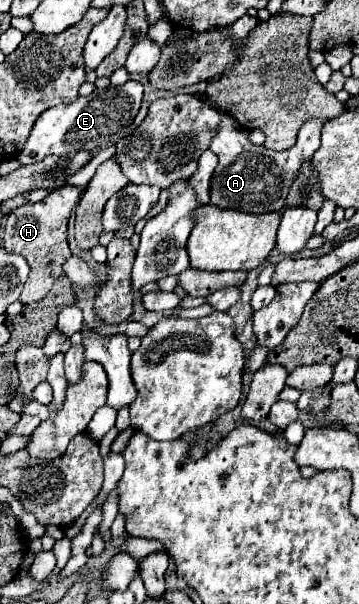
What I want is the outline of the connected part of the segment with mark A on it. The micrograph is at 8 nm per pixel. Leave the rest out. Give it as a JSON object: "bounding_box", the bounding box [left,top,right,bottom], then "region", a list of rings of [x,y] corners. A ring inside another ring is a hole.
{"bounding_box":[197,94,327,212],"region":[[[197,94],[197,98],[205,100],[209,106],[219,110],[223,114],[221,124],[217,126],[217,132],[211,140],[209,150],[217,154],[219,162],[211,178],[211,188],[209,188],[209,204],[217,208],[229,208],[229,210],[241,210],[241,212],[279,212],[285,208],[285,196],[289,192],[289,186],[293,184],[295,172],[299,170],[301,162],[309,160],[315,154],[315,148],[319,148],[319,136],[327,120],[307,120],[297,136],[297,144],[289,150],[275,152],[275,150],[265,150],[265,146],[255,146],[249,142],[247,130],[239,126],[239,122],[223,108],[213,104],[213,100],[207,94]]]}

